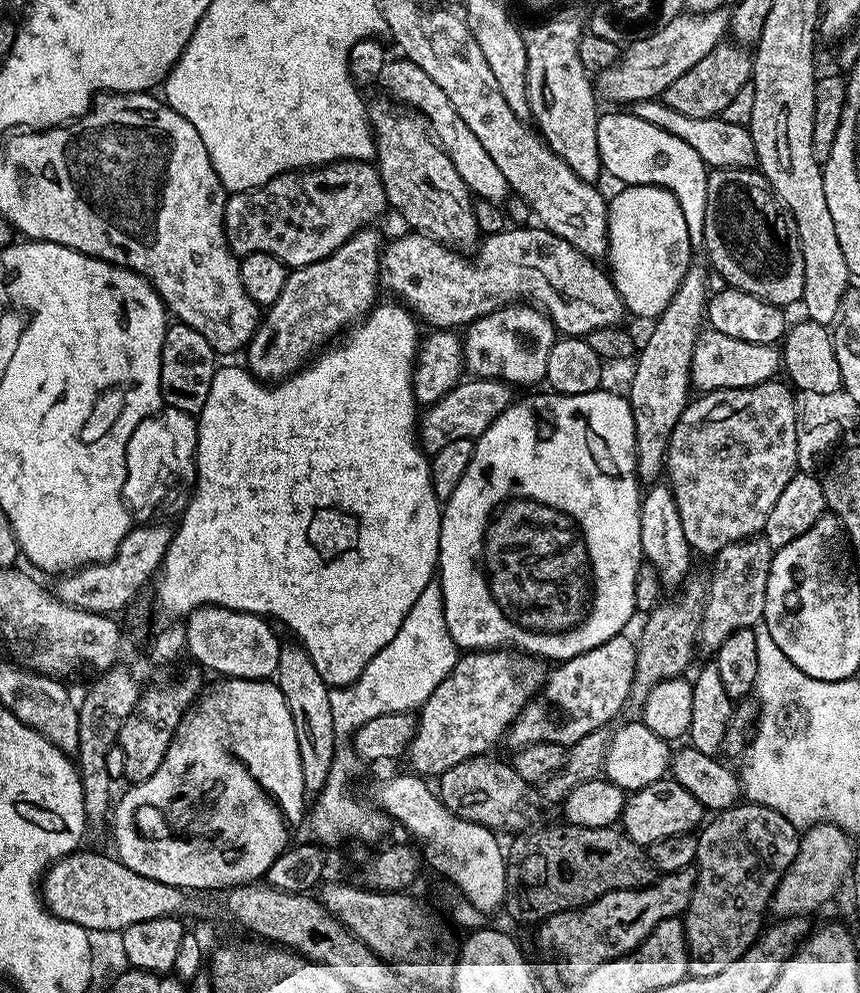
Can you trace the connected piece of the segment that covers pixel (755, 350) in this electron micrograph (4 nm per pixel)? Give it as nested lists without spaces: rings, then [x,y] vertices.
[[[708,330],[693,348],[691,387],[700,388],[696,390],[701,393],[715,392],[718,388],[749,388],[765,384],[781,368],[782,352],[777,345],[742,342],[738,338],[730,338],[730,334]]]

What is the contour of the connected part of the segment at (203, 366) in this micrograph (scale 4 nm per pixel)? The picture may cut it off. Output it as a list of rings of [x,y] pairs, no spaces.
[[[179,322],[169,323],[160,355],[160,398],[167,407],[199,414],[206,406],[206,398],[210,394],[210,382],[214,382],[214,374],[218,367],[218,354],[190,326]]]

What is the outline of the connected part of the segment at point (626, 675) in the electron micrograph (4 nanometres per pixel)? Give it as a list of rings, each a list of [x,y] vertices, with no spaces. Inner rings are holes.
[[[621,634],[610,638],[610,642],[602,642],[602,646],[594,646],[594,650],[586,650],[586,654],[578,654],[574,658],[557,663],[549,673],[544,688],[525,705],[517,718],[509,726],[506,733],[512,750],[525,748],[538,742],[554,742],[571,746],[578,738],[586,738],[586,734],[599,732],[629,703],[634,682],[634,666],[636,665],[636,640]]]

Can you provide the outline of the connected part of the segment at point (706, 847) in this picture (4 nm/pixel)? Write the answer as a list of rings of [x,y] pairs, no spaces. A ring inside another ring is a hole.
[[[737,802],[711,818],[713,820],[709,819],[696,836],[697,853],[703,856],[698,864],[700,872],[695,873],[696,886],[692,889],[688,910],[682,917],[688,954],[694,961],[697,976],[709,976],[726,970],[730,962],[742,958],[746,949],[756,943],[762,930],[760,923],[764,920],[764,912],[766,916],[782,874],[786,874],[790,862],[794,862],[798,854],[801,838],[801,833],[790,821],[782,818],[778,810],[770,810],[761,804]]]

